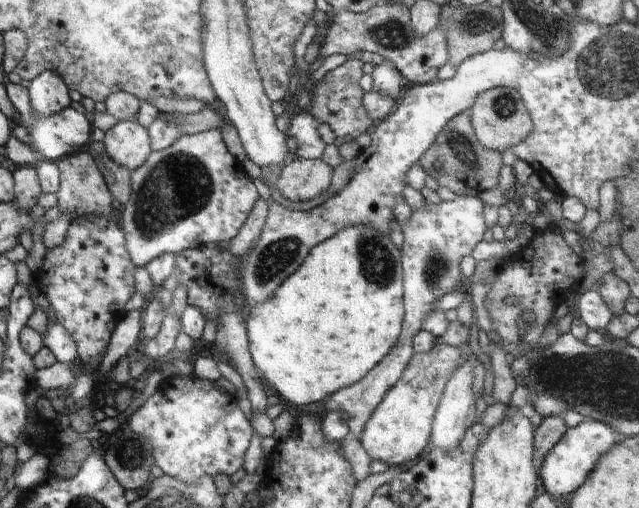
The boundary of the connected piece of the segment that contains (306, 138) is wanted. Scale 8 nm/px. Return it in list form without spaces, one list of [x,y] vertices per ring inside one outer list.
[[[309,109],[298,110],[293,114],[287,133],[293,157],[317,160],[324,155],[324,143],[318,133],[318,119],[310,115]]]

